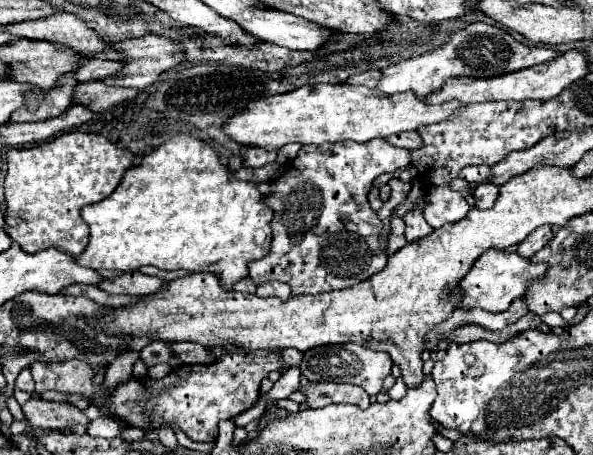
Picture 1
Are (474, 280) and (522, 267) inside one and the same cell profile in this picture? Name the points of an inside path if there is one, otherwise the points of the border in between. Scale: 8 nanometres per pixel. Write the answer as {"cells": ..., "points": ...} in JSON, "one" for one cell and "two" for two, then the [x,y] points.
{"cells":"one","points":[[499,269]]}

